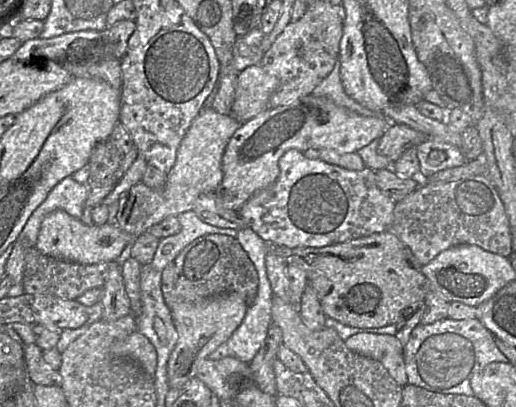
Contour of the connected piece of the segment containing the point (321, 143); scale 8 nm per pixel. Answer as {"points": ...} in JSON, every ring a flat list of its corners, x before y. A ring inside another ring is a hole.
{"points":[[308,94,286,105,268,108,241,123,225,148,222,157,223,178,214,191,217,202,238,211,256,192,271,185,280,173,279,159,290,149,330,149,338,153,357,152,380,138,392,122,384,115,363,116,337,105,327,97]]}

